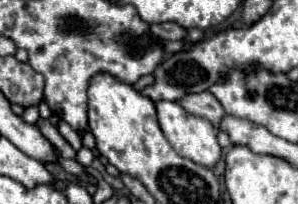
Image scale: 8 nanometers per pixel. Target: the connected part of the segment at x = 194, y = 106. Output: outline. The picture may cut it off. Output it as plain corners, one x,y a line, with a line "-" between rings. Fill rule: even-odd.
203,91
203,93
197,93
197,95
185,95
185,99
181,99
179,105
185,111
189,111
189,113
193,113
197,117
209,119
215,127
219,125
221,117
225,115
221,103
209,91

